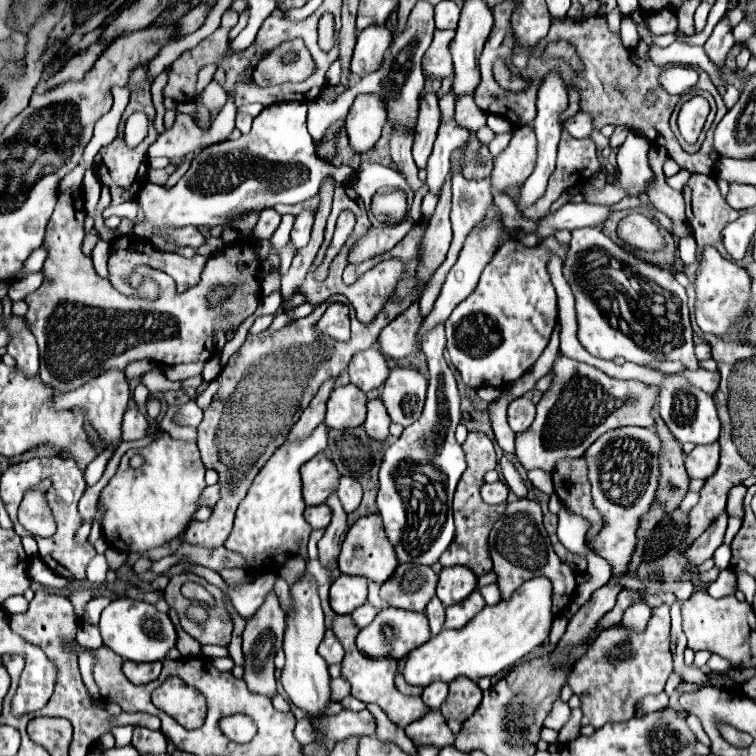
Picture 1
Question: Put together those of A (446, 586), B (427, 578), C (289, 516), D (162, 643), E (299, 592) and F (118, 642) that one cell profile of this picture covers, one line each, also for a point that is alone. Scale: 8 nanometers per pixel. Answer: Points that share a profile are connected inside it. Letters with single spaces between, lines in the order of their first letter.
A
B
C
D F
E

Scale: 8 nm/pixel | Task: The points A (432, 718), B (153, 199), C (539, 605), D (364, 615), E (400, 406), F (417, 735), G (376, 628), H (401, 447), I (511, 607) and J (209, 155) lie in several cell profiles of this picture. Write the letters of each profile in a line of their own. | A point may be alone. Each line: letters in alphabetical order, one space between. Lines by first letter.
A F
B J
C I
D
E
G
H

